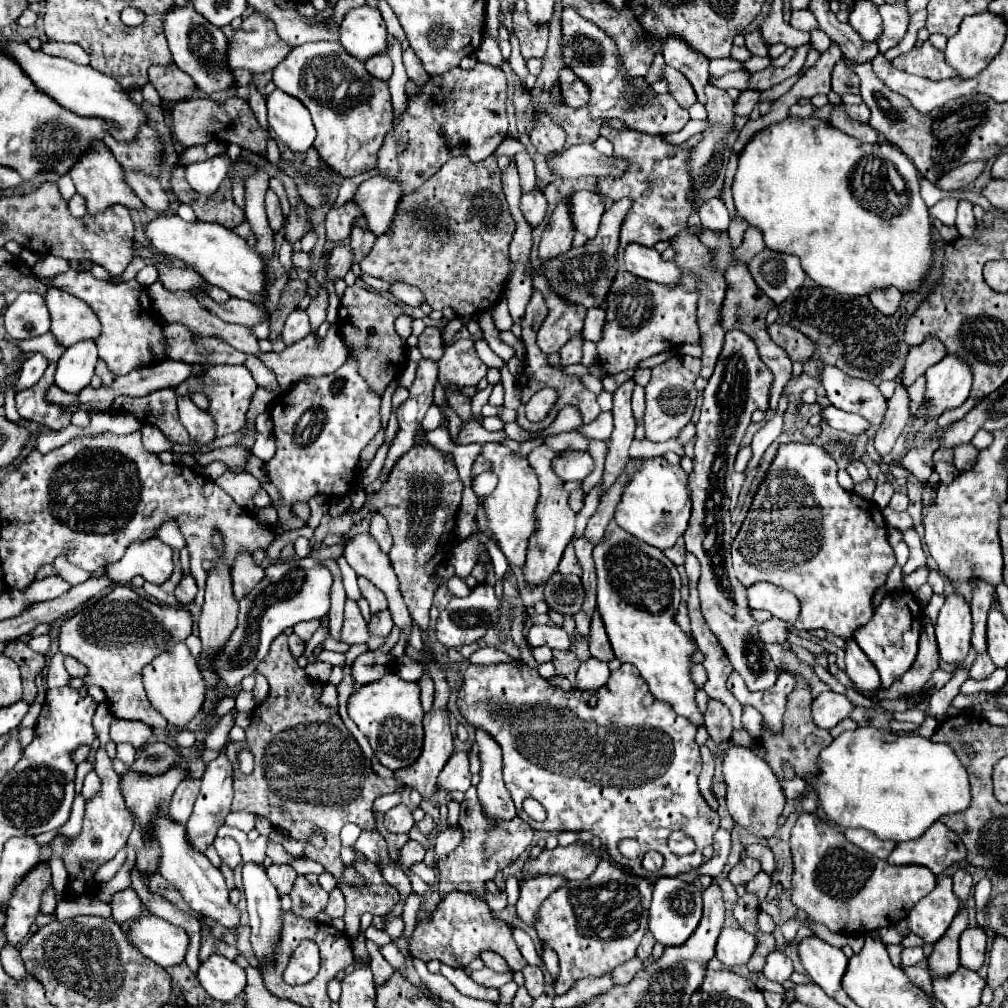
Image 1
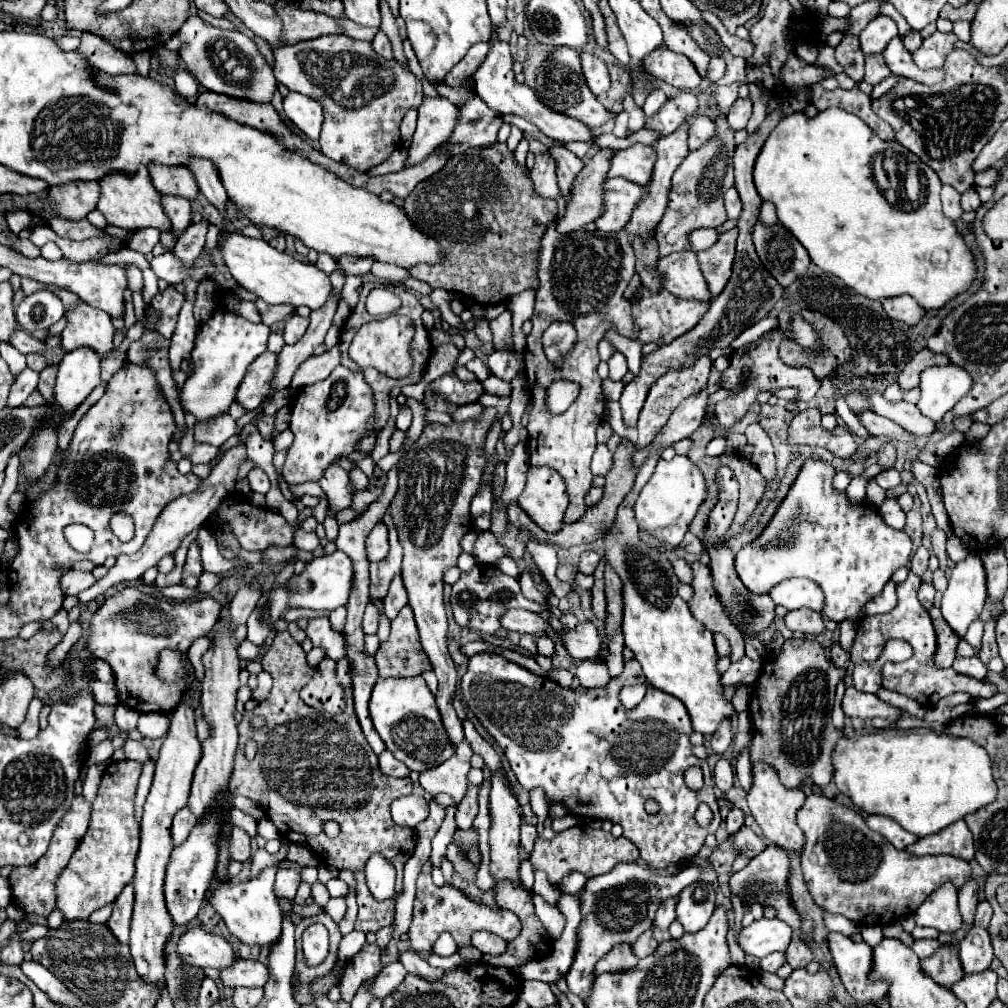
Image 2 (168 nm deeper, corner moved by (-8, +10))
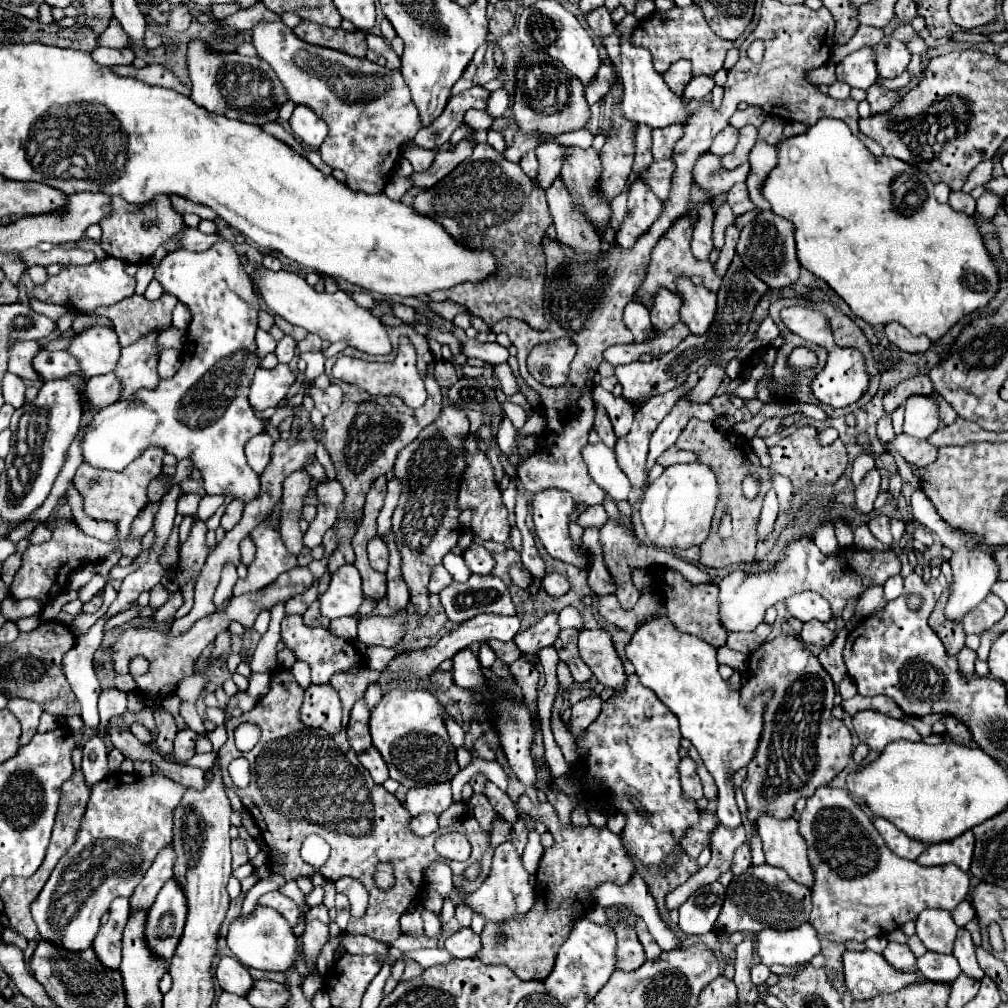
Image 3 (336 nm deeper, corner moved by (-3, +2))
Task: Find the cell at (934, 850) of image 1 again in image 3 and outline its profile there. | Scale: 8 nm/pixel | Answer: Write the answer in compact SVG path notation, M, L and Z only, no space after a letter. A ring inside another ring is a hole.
M967 830L965 834L957 836L949 842L939 842L929 846L915 862L921 866L941 866L941 864L955 864L963 872L969 870L971 856L973 856L973 832Z

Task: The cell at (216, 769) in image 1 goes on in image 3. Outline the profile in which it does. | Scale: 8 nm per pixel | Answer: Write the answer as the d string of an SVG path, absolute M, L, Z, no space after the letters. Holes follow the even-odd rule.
M169 878L147 914L145 940L157 956L165 960L173 956L185 926L185 912L185 894L181 892L177 880Z

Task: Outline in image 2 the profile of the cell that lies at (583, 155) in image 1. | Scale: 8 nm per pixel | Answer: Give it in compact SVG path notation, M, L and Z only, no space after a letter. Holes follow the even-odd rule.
M634 144L628 150L618 150L612 158L608 176L622 176L628 178L640 186L650 184L652 180L652 168L656 162L656 150L654 146Z

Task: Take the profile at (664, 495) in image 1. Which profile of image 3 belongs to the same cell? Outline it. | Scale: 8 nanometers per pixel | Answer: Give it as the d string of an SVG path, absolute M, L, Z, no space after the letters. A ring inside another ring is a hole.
M691 462L691 464L673 464L653 480L641 500L639 514L647 538L657 548L689 548L701 544L711 526L711 516L719 496L715 474L709 466Z

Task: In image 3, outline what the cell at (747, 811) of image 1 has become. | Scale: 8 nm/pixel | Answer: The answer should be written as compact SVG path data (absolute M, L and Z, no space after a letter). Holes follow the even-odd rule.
M759 816L757 832L769 864L783 868L795 882L811 886L813 870L807 860L807 844L797 830L797 820L777 820L775 816Z

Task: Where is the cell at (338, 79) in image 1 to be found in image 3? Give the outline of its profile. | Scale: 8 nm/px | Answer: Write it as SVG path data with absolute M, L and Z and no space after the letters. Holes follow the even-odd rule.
M257 22L251 28L251 42L257 56L275 70L289 100L311 108L327 122L329 134L319 148L323 162L343 170L351 190L381 194L401 156L399 148L423 128L401 72L373 64L367 58L307 44L283 22Z

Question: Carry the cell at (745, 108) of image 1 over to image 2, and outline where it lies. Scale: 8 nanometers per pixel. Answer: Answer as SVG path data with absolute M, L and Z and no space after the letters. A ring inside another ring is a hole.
M738 98L738 100L732 104L730 112L728 112L728 124L730 124L730 128L732 128L734 132L746 128L750 114L752 114L752 102Z

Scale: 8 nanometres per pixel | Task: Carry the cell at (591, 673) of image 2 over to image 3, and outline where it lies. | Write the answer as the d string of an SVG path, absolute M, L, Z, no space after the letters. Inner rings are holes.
M591 694L591 696L583 698L581 702L573 704L571 706L571 720L573 720L571 722L571 732L581 734L597 718L597 712L601 710L601 704L603 704L603 700L597 694Z

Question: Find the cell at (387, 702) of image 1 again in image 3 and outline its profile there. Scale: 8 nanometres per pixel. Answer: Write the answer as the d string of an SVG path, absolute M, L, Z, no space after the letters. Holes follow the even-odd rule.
M391 690L371 710L369 728L373 746L387 762L391 778L405 788L447 782L459 772L455 746L443 726L441 710L441 702L427 690Z

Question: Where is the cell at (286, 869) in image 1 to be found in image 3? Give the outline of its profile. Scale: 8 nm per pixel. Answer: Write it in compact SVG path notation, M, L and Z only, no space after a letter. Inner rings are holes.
M273 890L273 892L263 894L263 896L259 898L259 904L265 904L265 906L275 908L291 926L297 924L297 918L299 918L299 908L297 908L297 904L295 904L291 898L287 898L285 894L281 894L279 890Z

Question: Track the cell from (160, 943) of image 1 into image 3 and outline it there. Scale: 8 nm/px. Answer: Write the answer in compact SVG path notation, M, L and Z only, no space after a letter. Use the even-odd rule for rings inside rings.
M233 956L219 958L219 962L215 966L215 978L225 992L233 992L237 996L245 996L247 990L251 988L251 982L253 982L247 968L239 960L235 960Z

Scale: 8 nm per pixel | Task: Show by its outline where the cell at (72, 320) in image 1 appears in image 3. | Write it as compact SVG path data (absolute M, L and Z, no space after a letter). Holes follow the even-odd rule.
M105 326L85 328L73 334L67 350L71 352L71 356L77 358L85 378L113 372L121 354L115 330Z

